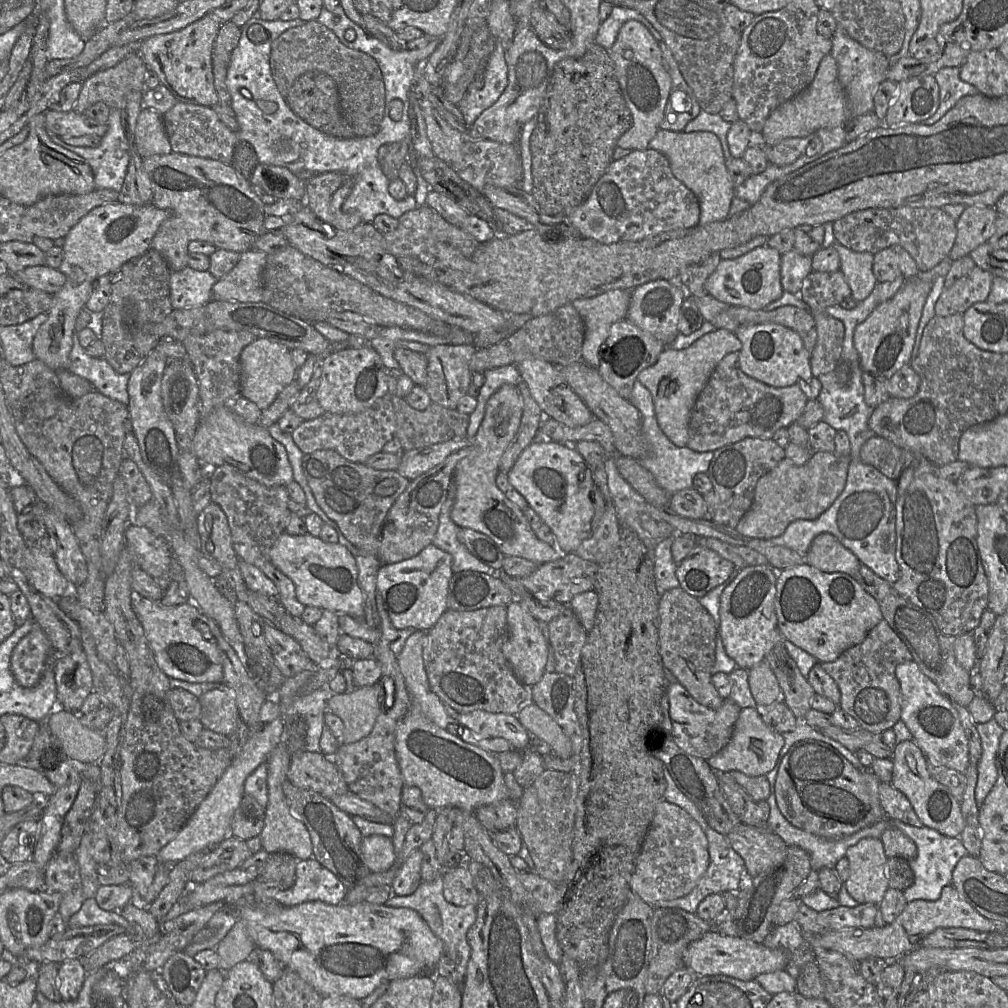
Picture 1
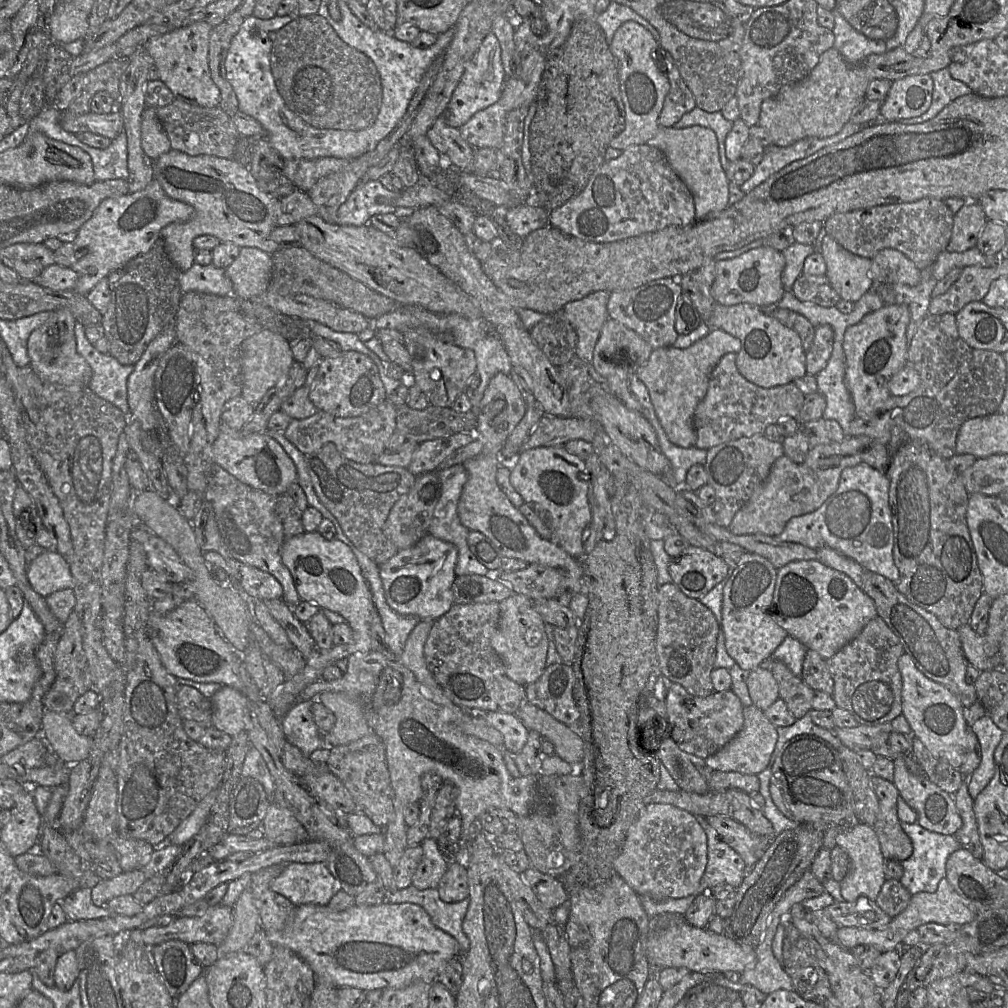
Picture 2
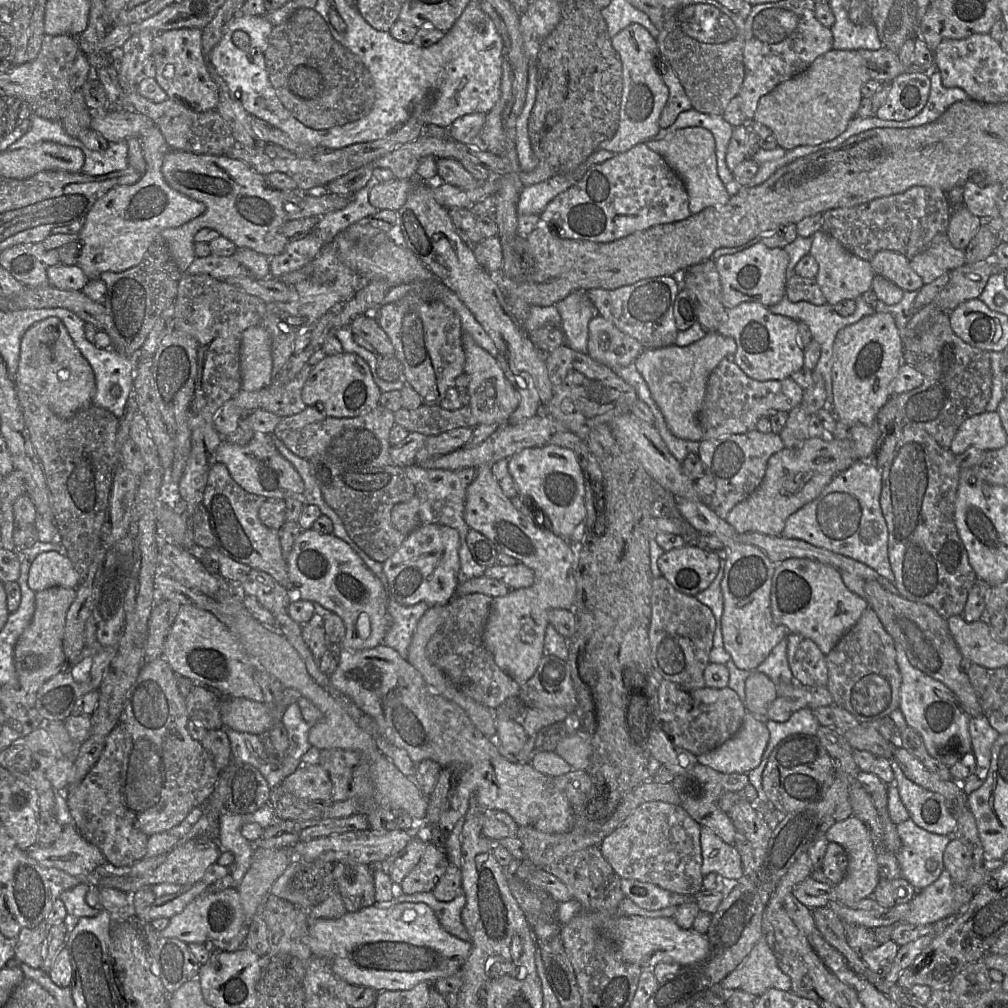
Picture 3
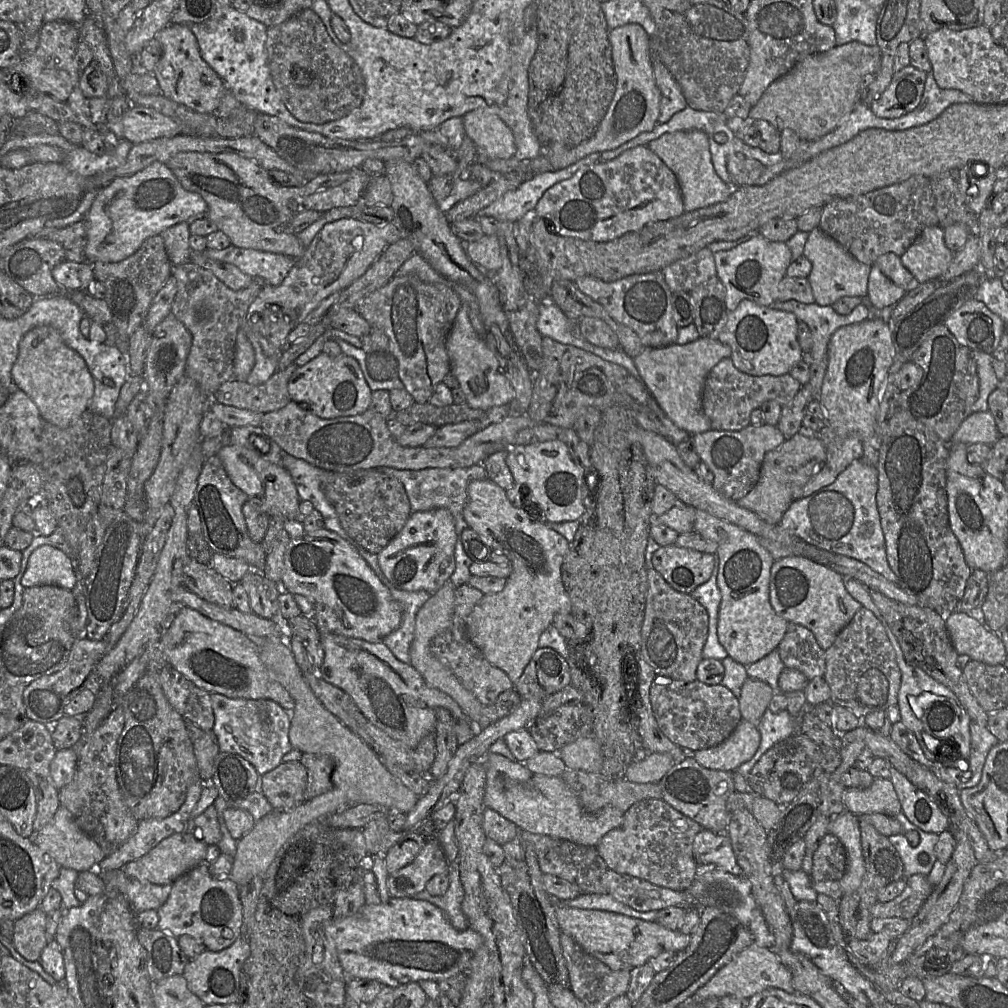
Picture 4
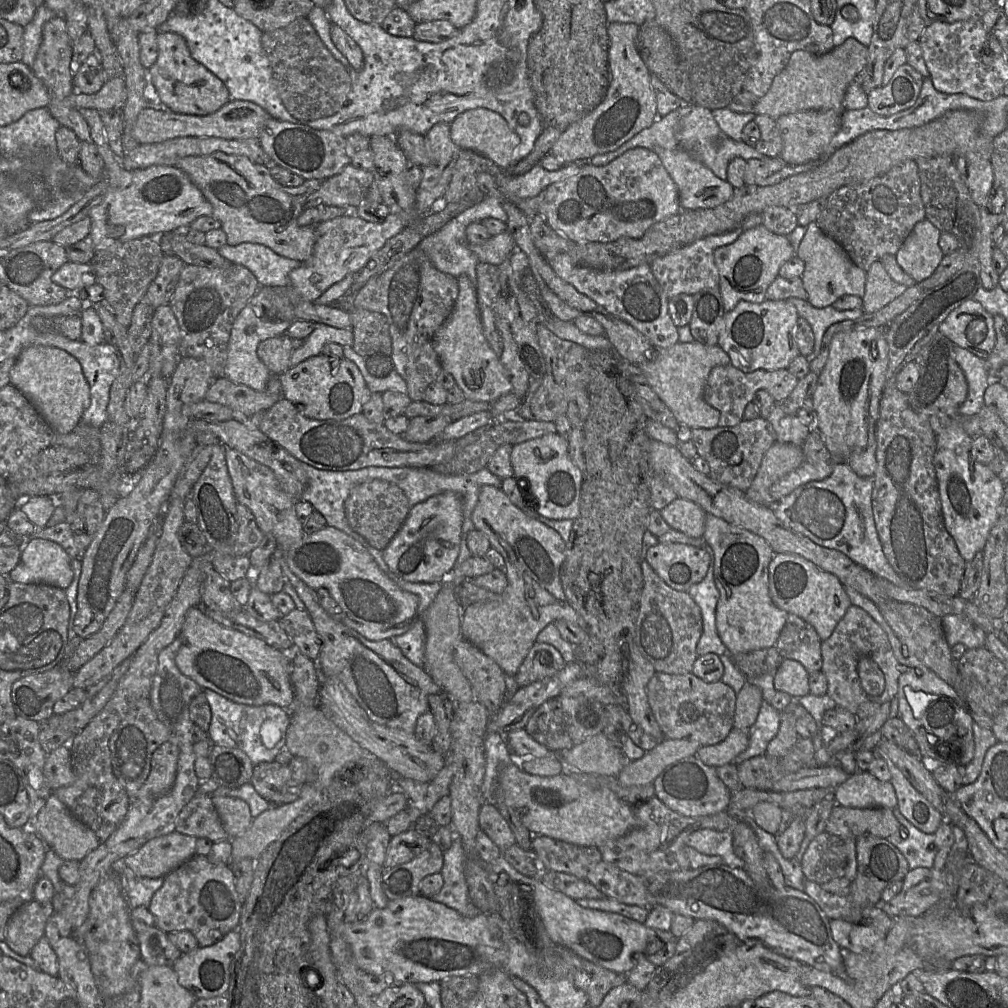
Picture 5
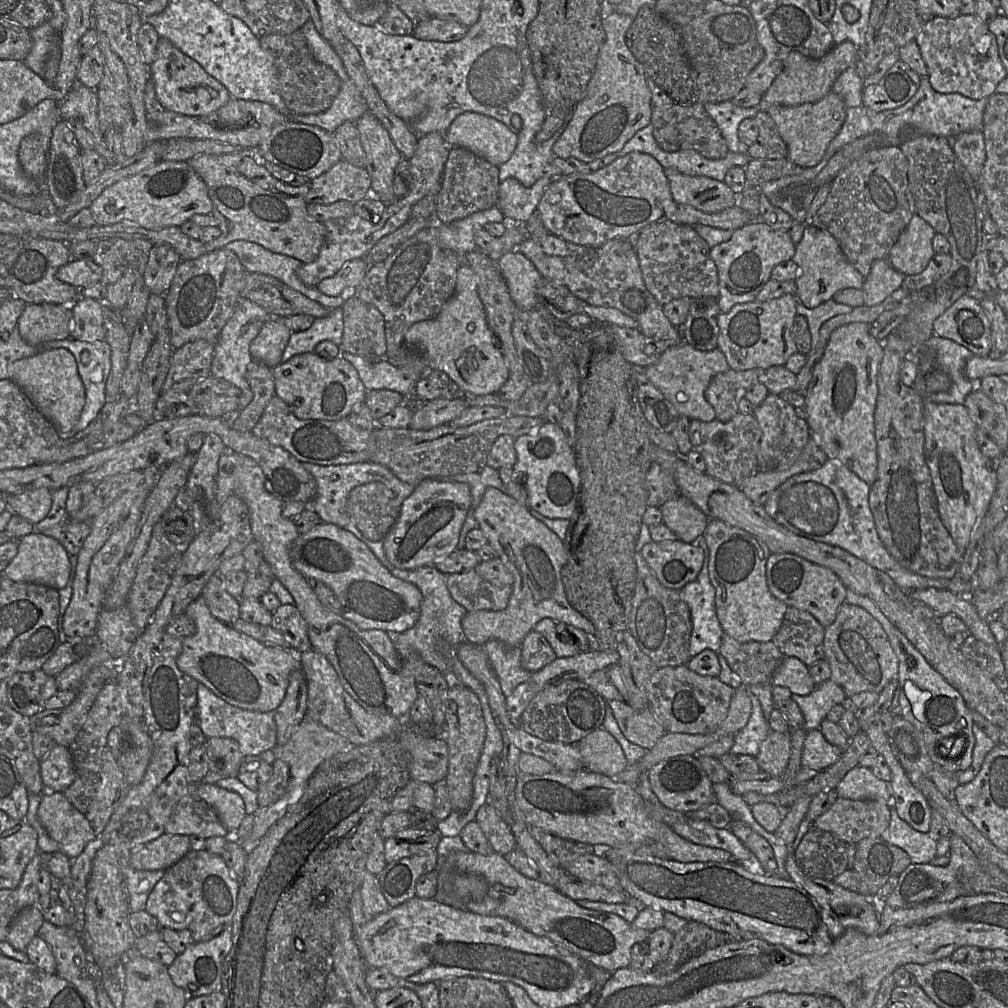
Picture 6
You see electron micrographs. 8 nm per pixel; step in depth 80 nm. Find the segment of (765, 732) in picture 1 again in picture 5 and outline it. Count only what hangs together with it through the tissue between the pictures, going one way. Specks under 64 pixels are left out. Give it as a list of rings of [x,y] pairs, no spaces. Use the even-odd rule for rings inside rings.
[[[733,728],[723,741],[710,746],[701,746],[695,757],[707,766],[718,767],[733,763],[734,759],[747,749],[748,744],[748,730]]]

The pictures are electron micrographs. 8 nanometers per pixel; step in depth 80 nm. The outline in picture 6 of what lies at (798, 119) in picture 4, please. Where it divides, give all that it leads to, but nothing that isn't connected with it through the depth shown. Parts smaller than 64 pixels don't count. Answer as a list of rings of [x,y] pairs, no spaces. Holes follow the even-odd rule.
[[[850,41],[835,45],[821,58],[810,58],[798,52],[791,52],[783,70],[776,76],[768,90],[762,95],[759,110],[772,105],[796,106],[816,102],[832,91],[837,77],[858,60],[858,48]]]

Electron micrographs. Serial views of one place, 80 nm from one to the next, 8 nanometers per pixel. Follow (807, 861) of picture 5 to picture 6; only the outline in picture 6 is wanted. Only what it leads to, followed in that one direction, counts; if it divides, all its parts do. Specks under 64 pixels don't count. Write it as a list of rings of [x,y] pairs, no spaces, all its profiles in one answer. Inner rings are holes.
[[[811,828],[793,852],[806,875],[833,881],[847,870],[847,844],[828,831]]]

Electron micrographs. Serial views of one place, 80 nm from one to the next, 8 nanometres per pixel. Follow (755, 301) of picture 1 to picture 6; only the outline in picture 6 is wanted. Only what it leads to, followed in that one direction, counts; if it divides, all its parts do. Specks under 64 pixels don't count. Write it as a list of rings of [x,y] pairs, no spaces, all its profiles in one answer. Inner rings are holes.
[[[760,219],[751,220],[744,226],[735,229],[731,238],[710,249],[719,278],[718,304],[722,313],[729,312],[739,303],[757,301],[756,297],[768,280],[773,268],[792,259],[796,245],[789,231],[774,230]]]

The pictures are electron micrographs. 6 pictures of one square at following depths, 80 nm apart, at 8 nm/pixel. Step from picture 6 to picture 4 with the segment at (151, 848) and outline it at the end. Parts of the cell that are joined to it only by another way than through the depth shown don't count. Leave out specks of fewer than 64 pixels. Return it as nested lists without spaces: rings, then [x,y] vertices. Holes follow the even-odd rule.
[[[181,832],[163,839],[147,854],[123,866],[125,875],[141,883],[157,885],[172,884],[177,878],[191,868],[206,862],[208,844],[196,839],[193,835]]]

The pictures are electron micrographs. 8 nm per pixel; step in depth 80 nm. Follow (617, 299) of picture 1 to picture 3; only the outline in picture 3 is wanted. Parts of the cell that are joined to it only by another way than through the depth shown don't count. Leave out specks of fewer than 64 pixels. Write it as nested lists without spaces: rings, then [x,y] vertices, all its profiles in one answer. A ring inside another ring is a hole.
[[[577,290],[555,304],[562,319],[566,343],[574,351],[587,354],[589,322],[598,315],[587,290]]]

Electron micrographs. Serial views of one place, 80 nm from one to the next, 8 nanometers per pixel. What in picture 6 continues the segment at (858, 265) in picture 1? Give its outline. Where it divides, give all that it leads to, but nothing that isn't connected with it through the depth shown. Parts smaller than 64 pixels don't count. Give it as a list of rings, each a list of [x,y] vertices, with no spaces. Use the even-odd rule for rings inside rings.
[[[809,219],[804,224],[803,237],[792,257],[799,267],[795,279],[798,301],[808,308],[815,308],[832,300],[836,293],[844,289],[862,289],[865,278],[847,260],[837,240],[826,230],[814,226]]]

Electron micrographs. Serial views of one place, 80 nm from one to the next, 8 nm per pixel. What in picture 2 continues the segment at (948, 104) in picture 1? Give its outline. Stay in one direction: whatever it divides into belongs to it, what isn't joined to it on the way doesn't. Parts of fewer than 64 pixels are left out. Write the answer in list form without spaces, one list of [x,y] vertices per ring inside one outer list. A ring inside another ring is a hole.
[[[943,68],[929,75],[934,83],[931,106],[924,114],[914,118],[899,120],[899,123],[910,125],[929,121],[936,117],[952,101],[973,93],[972,89],[965,83],[952,78],[948,68]]]

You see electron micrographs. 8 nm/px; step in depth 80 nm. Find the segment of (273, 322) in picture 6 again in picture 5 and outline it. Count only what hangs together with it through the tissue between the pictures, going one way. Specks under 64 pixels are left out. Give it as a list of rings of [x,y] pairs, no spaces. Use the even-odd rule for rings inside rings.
[[[287,334],[267,338],[259,343],[257,356],[272,375],[279,375],[290,367],[291,353],[298,342]]]

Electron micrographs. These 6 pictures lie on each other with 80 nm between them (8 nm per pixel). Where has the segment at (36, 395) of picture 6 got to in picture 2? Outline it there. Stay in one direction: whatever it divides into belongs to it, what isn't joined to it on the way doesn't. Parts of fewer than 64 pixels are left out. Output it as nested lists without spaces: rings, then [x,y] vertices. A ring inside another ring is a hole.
[[[68,309],[53,311],[51,316],[27,340],[27,353],[33,371],[42,379],[70,389],[83,389],[92,377],[92,369],[77,352],[74,336],[76,320]]]

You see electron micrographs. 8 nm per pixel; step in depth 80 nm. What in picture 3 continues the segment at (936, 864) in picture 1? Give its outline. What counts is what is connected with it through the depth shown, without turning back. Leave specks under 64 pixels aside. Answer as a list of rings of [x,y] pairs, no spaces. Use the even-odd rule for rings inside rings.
[[[910,818],[898,823],[897,830],[902,842],[901,849],[896,854],[901,867],[902,877],[917,891],[922,890],[935,882],[945,869],[943,854],[952,836],[929,832],[916,825]],[[928,860],[933,860],[937,863],[933,870],[927,870],[926,862]]]

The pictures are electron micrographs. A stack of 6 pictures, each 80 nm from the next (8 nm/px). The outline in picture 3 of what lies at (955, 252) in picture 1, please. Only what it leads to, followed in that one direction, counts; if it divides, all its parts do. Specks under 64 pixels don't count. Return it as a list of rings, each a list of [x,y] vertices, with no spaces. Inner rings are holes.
[[[956,207],[953,209],[946,234],[954,248],[965,250],[982,224],[983,220],[973,215],[967,207]]]

